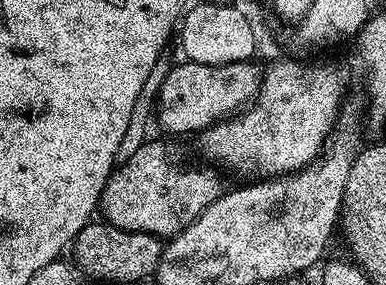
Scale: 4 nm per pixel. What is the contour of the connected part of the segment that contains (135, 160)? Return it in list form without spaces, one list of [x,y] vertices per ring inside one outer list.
[[[148,138],[138,150],[124,163],[117,163],[112,176],[100,195],[99,215],[107,223],[131,232],[145,232],[151,236],[171,238],[177,236],[190,222],[194,222],[206,210],[206,206],[218,199],[225,191],[226,185],[220,181],[221,173],[215,167],[191,168],[188,164],[179,164],[176,156],[160,140]]]

